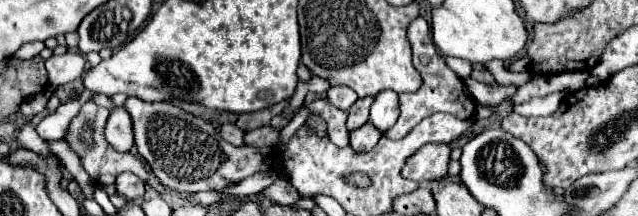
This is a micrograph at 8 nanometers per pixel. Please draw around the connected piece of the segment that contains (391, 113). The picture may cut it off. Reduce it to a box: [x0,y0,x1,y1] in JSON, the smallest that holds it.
[369,91,399,133]

